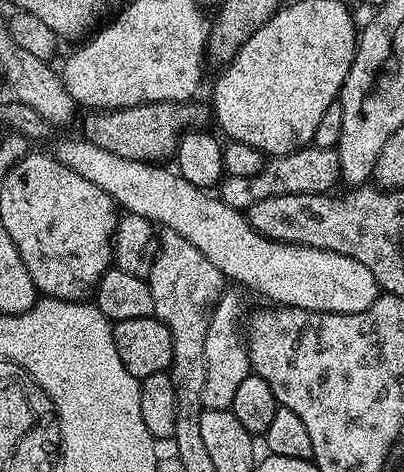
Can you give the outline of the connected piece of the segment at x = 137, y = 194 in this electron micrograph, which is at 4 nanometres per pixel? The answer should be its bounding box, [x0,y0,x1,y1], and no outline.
[55,136,379,314]

